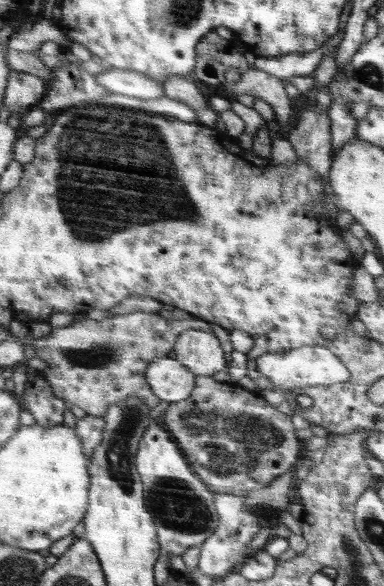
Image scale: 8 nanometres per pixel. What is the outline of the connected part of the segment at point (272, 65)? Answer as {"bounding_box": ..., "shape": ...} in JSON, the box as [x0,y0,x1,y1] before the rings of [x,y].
{"bounding_box":[254,31,344,79],"shape":[[[338,31],[330,41],[324,43],[324,47],[318,47],[310,53],[290,53],[280,57],[256,57],[254,67],[274,75],[278,79],[289,79],[294,76],[310,76],[317,68],[324,55],[336,51],[342,42],[344,31]]]}

